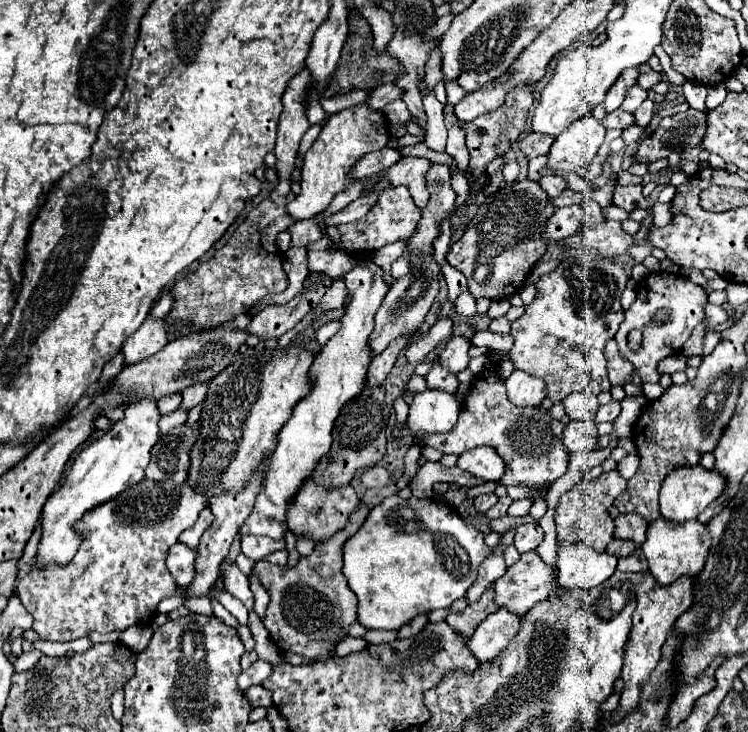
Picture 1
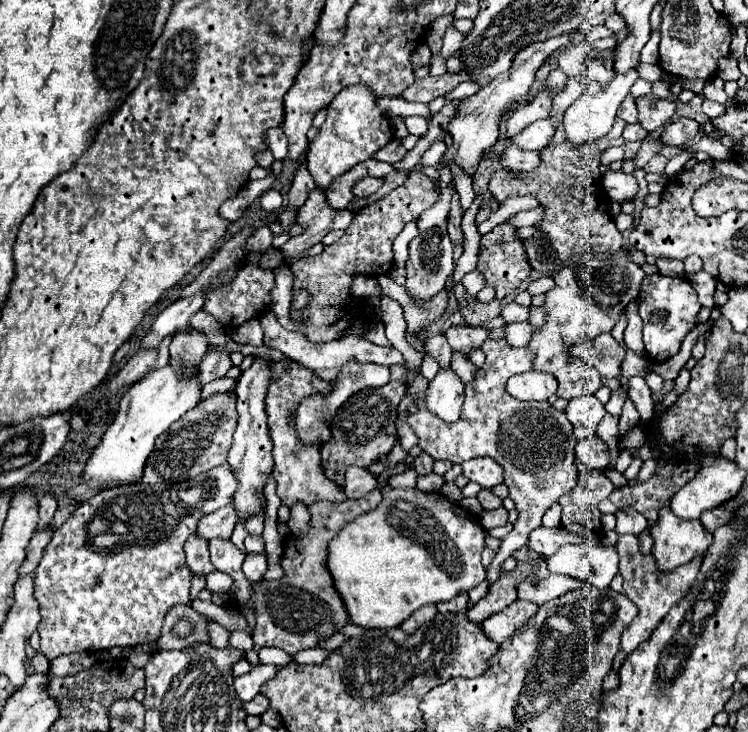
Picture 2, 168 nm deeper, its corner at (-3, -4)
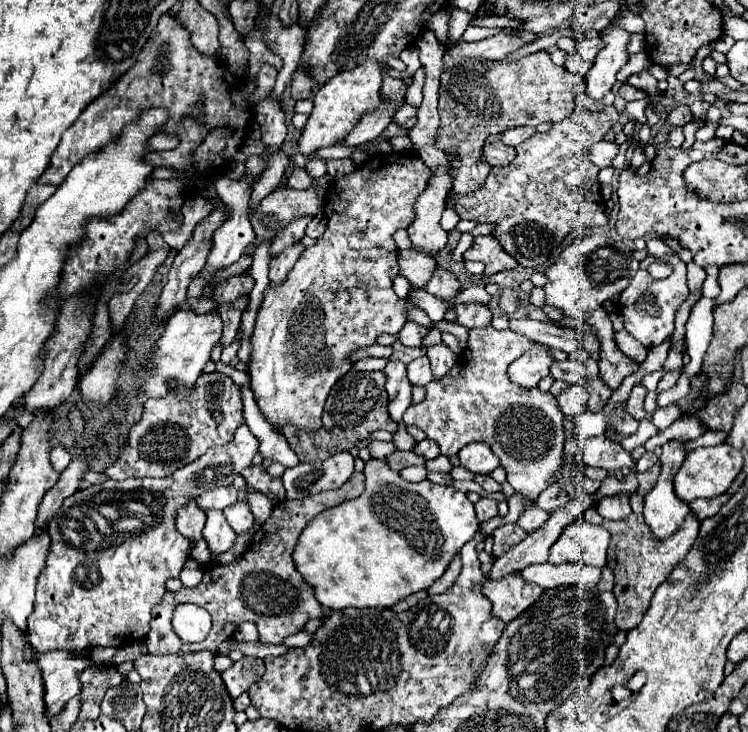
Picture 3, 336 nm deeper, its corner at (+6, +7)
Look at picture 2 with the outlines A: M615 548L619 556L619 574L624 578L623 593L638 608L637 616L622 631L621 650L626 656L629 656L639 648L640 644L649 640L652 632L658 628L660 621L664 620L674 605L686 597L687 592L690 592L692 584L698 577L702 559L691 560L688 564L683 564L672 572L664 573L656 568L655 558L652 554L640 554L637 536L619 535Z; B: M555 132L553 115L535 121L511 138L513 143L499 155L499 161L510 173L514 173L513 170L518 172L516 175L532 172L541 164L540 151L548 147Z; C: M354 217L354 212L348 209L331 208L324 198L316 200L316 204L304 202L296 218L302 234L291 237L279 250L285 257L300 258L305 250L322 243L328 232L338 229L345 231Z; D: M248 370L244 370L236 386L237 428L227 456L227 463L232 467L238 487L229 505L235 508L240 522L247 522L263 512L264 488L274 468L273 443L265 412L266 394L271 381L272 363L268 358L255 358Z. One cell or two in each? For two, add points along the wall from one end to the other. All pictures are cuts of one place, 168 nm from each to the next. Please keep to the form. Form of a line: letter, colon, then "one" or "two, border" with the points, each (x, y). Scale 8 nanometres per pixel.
A: one
B: two, border (513, 143), (523, 150), (539, 151)
C: one
D: one

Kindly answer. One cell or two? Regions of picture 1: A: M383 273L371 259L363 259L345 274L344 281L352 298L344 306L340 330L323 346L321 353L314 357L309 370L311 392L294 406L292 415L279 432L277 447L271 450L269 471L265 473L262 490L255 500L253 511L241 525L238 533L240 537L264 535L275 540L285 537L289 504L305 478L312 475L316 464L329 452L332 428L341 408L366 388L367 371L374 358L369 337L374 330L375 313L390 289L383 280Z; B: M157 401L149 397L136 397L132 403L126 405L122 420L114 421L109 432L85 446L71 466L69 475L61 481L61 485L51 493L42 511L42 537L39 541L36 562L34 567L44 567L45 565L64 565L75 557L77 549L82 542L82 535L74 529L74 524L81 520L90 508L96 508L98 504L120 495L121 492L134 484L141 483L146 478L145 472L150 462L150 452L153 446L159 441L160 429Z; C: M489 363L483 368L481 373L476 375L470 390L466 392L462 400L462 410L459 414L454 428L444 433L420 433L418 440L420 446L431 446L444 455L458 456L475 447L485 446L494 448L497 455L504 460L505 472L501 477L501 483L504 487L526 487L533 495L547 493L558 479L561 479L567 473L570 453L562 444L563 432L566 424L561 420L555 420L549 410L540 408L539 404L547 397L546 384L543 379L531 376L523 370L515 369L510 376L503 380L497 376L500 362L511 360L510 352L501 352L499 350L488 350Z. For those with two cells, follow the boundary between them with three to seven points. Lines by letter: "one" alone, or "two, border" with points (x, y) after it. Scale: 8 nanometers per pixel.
A: one
B: one
C: two, border (505, 380), (505, 395), (513, 403), (520, 406), (538, 406)

